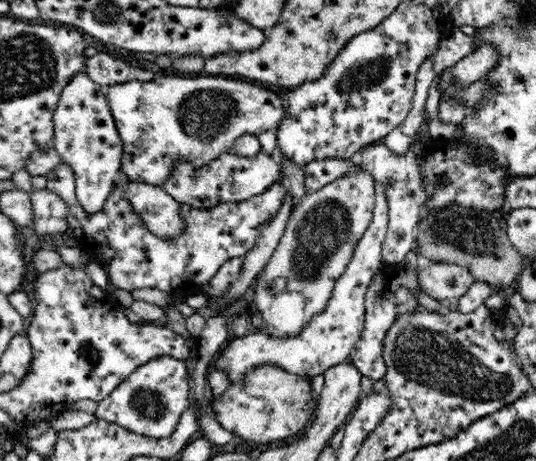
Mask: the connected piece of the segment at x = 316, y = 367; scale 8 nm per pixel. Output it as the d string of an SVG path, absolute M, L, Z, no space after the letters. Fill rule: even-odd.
M375 182L374 185L376 185L376 200L372 220L358 241L346 270L334 285L332 298L326 304L326 310L314 316L297 337L273 338L262 333L241 338L234 337L213 362L211 369L226 373L231 384L242 381L243 377L255 367L265 365L274 365L290 374L308 377L311 380L313 377L323 376L328 368L347 361L350 351L358 343L364 331L366 290L376 272L384 264L381 252L389 221L388 203L385 186L381 182Z

